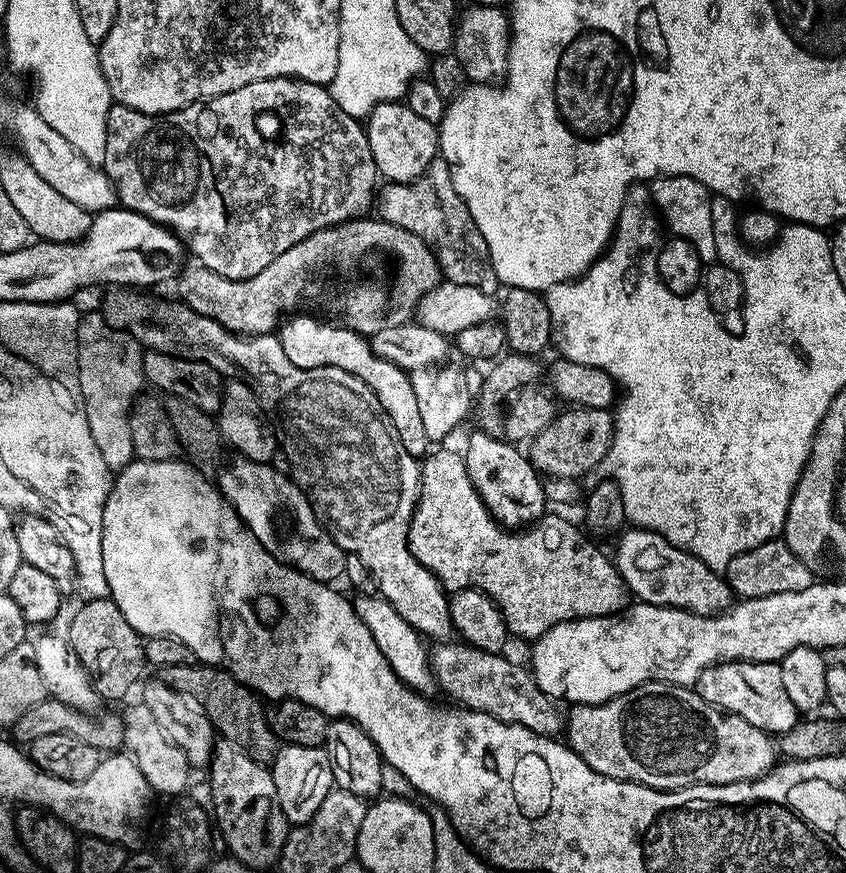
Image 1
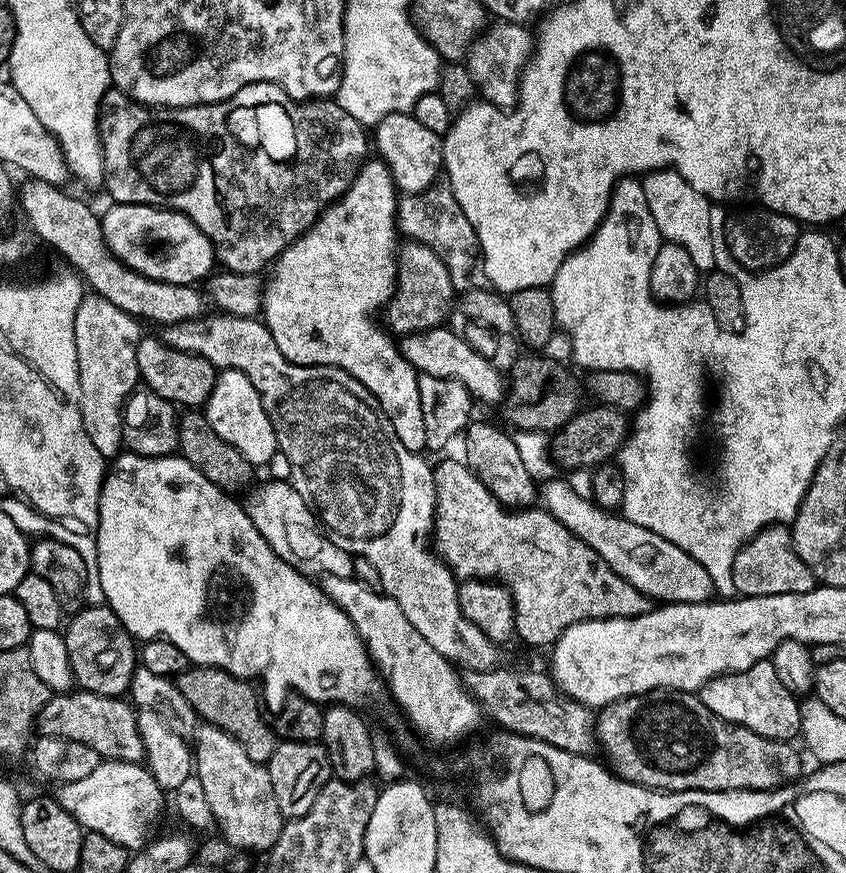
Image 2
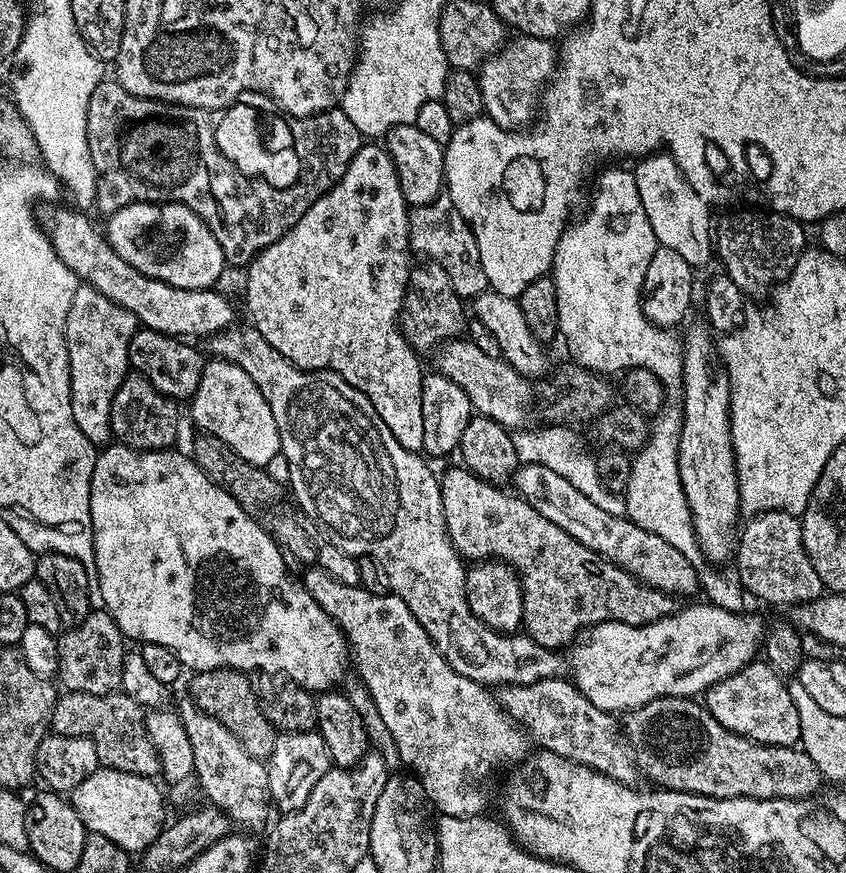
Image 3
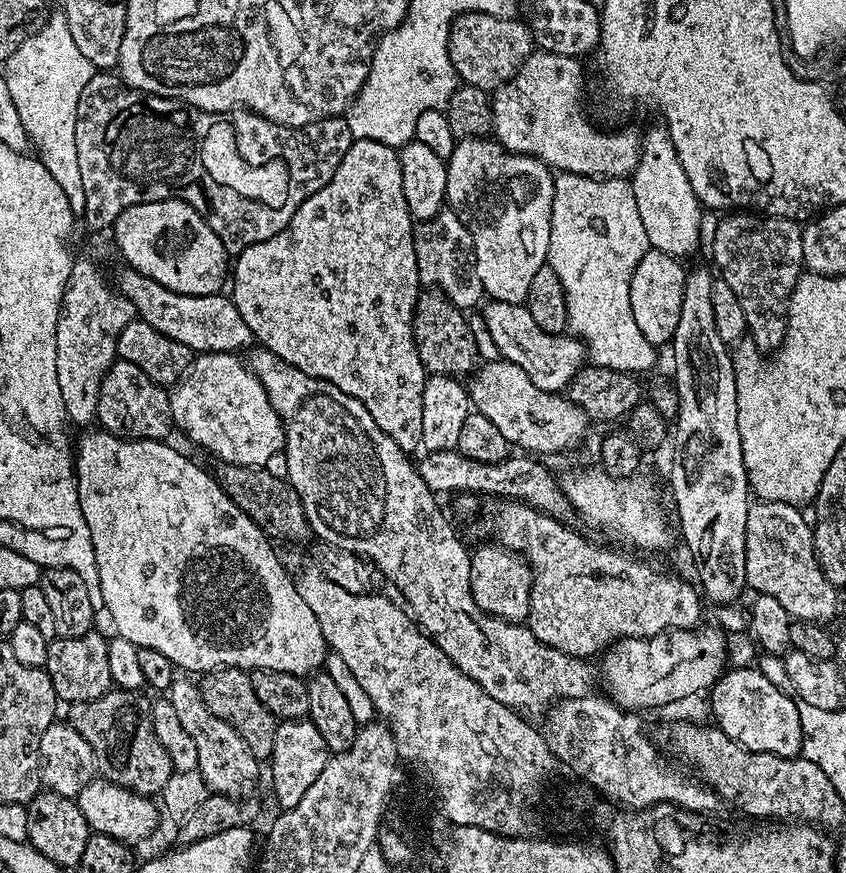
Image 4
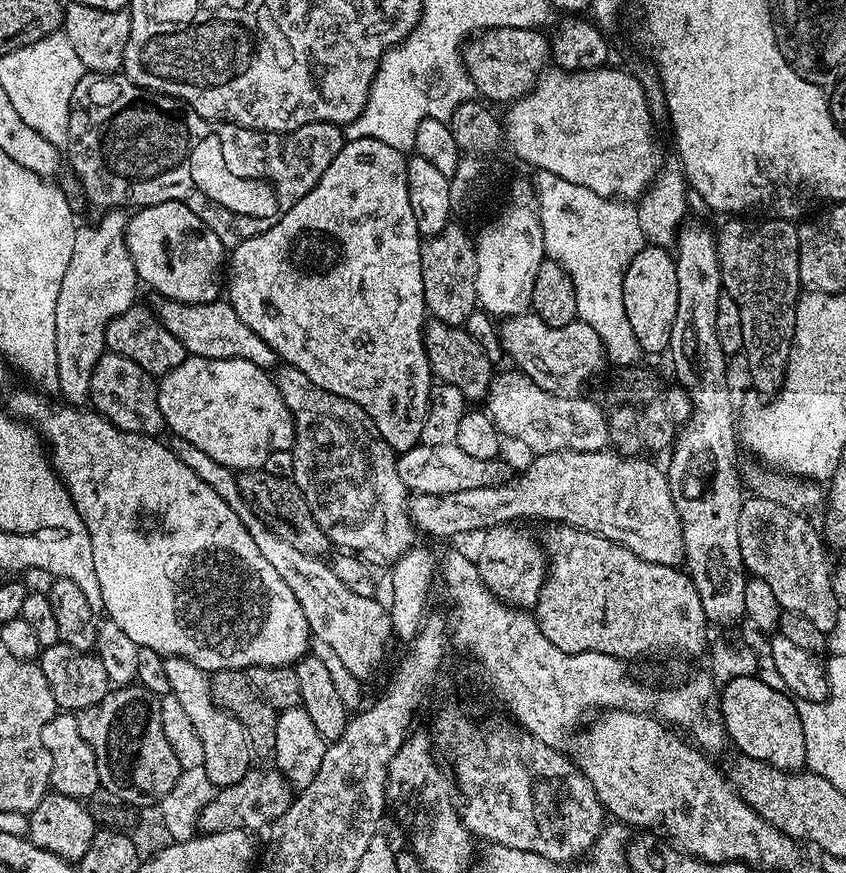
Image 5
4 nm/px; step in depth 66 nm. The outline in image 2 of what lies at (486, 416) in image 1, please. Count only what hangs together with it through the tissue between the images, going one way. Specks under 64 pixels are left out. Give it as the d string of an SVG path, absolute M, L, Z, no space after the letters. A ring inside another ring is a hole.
M540 354L524 355L528 356L515 362L512 376L510 372L510 389L502 404L504 418L510 425L526 432L553 433L581 411L583 383L564 365L550 358L542 358Z

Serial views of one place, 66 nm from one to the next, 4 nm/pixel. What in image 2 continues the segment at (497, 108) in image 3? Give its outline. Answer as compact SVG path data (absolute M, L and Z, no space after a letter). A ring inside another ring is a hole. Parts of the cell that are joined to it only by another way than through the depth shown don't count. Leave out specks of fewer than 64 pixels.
M496 22L485 27L470 46L466 57L470 78L474 78L477 93L487 103L505 110L515 108L516 101L520 99L520 75L532 59L534 51L534 36L528 30L522 24Z

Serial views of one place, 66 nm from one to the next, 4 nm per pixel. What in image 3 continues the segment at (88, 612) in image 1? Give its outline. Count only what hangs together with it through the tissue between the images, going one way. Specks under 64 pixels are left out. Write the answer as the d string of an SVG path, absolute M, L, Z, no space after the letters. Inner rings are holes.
M92 610L81 624L61 631L56 645L58 646L56 671L64 692L105 696L107 692L119 689L120 661L123 660L126 651L126 637L107 611Z

